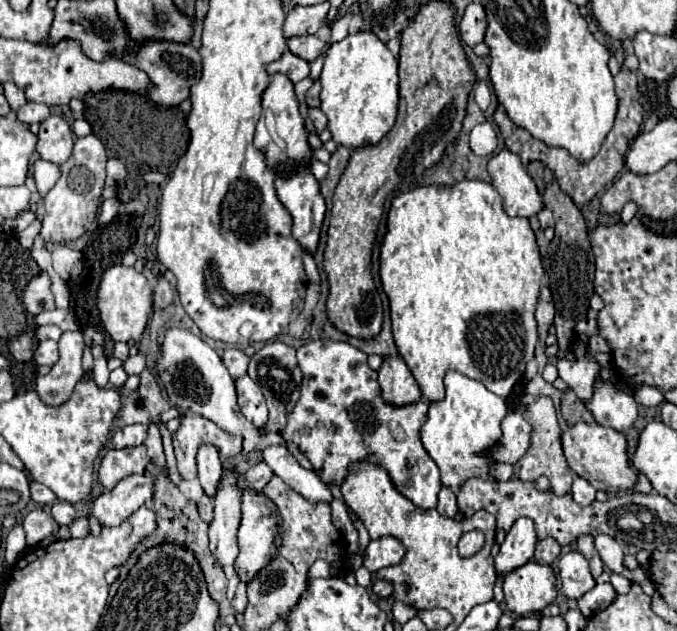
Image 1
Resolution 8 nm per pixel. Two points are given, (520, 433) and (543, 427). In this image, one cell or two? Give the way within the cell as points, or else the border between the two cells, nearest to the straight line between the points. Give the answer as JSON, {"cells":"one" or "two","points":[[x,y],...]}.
{"cells":"two","points":[[514,464],[526,454],[530,447],[530,438],[533,430],[532,425],[525,417],[526,407]]}

